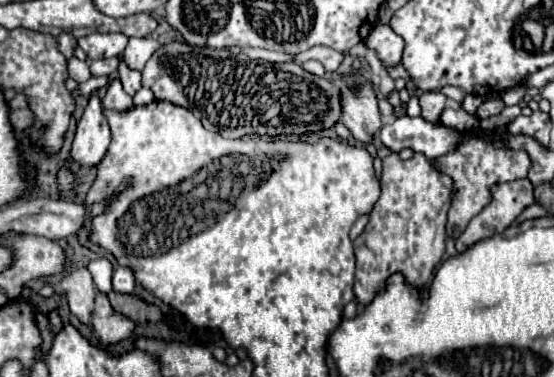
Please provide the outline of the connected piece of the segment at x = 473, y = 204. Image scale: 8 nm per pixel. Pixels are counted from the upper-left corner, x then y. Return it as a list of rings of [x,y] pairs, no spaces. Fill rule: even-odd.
[[[467,137],[455,149],[455,153],[449,153],[449,155],[435,159],[435,165],[439,171],[447,173],[455,181],[455,197],[453,197],[453,203],[449,209],[447,235],[457,239],[459,233],[463,233],[463,229],[467,227],[467,221],[471,221],[471,217],[479,215],[483,205],[487,205],[487,197],[491,197],[491,193],[487,193],[487,189],[491,189],[491,185],[495,181],[515,181],[515,179],[527,177],[531,161],[529,161],[527,153],[507,149],[499,141],[491,143],[487,139]]]

